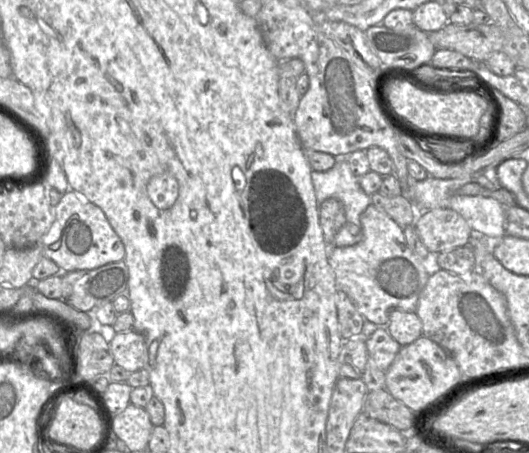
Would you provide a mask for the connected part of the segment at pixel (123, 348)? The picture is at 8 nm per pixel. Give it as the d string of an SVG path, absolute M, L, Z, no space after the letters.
M130 330L116 333L109 343L114 363L129 373L147 370L148 351L144 337Z

